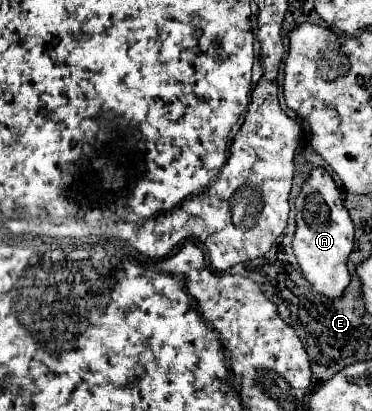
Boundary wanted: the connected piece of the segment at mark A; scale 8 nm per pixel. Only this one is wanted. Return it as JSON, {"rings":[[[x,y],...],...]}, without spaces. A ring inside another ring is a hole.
{"rings":[[[314,167],[302,185],[302,191],[294,199],[296,205],[296,233],[292,241],[298,265],[312,285],[312,289],[330,299],[340,297],[350,283],[350,273],[346,269],[348,255],[354,247],[354,225],[342,203],[340,191],[332,175],[324,167]]]}

